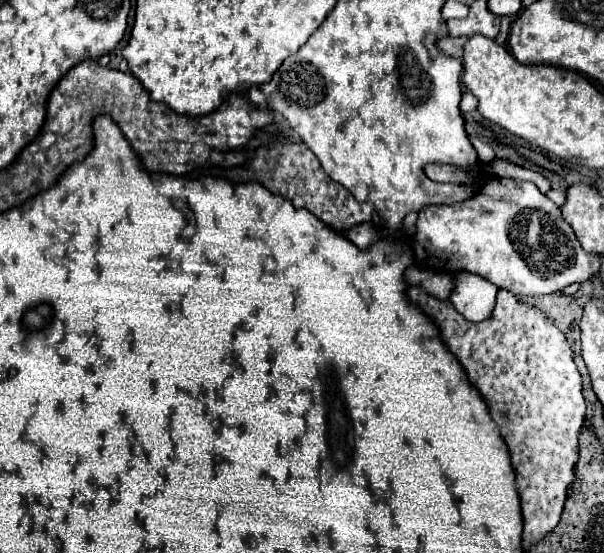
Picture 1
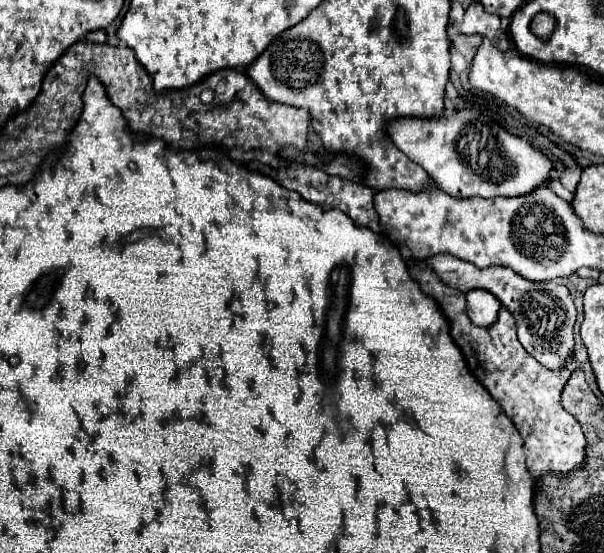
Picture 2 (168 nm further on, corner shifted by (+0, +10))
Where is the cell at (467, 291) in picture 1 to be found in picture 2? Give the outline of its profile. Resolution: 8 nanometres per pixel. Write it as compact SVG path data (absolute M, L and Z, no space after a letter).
M481 290L467 292L467 314L473 324L481 328L493 326L497 322L499 308L501 308L499 300L495 300L487 292L481 292Z

